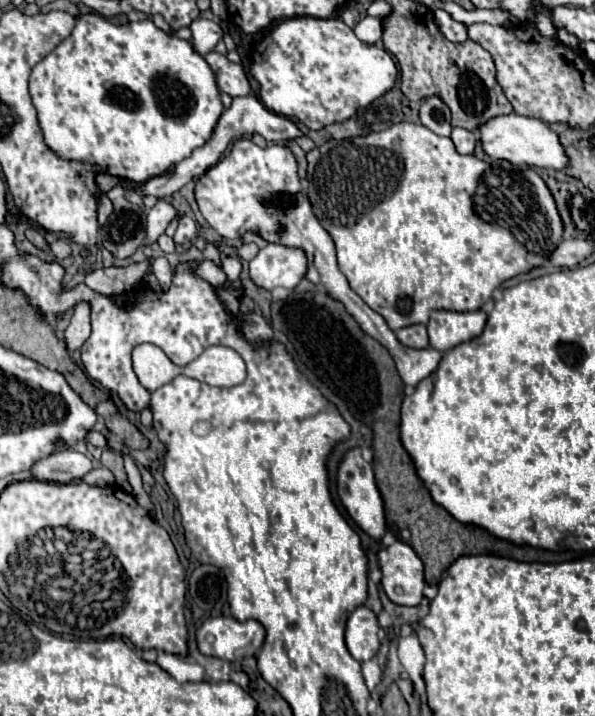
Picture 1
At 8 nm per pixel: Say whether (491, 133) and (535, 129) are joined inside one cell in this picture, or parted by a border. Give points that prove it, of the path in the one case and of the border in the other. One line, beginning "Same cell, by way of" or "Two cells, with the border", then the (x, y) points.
Same cell, by way of (501, 126)

